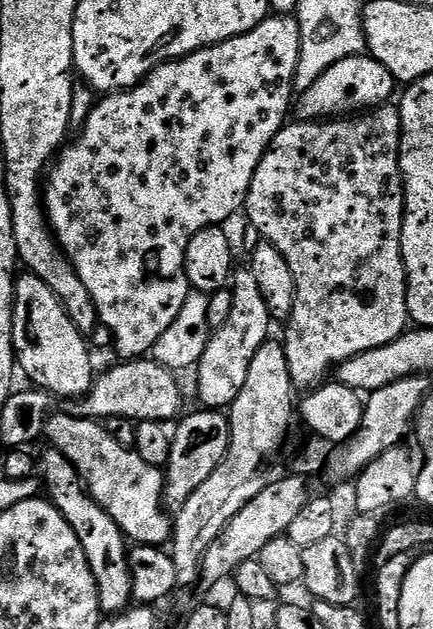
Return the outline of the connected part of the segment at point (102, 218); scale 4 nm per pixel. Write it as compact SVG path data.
M267 16L262 23L256 28L252 28L248 32L244 32L235 38L224 40L220 44L212 44L208 48L200 48L196 52L192 52L188 56L178 58L174 62L165 62L163 66L157 66L147 78L143 80L139 86L133 86L131 90L124 90L117 94L107 94L101 99L99 106L94 106L90 110L90 115L86 118L86 123L82 126L82 131L78 134L78 139L71 141L62 147L56 161L49 167L48 173L44 179L44 205L46 207L46 220L50 223L50 230L54 234L54 239L58 241L58 246L66 254L66 258L76 268L76 272L80 276L80 280L84 280L88 292L92 296L92 300L96 300L96 312L98 313L99 323L106 325L111 329L114 337L113 349L119 350L126 360L138 360L143 356L149 355L154 349L156 340L160 340L160 336L164 336L164 332L168 332L168 328L172 328L172 324L176 320L176 316L180 316L180 308L184 308L184 300L190 295L192 289L190 282L186 279L186 249L188 248L188 240L192 240L192 236L196 236L196 232L200 232L209 226L222 226L233 216L234 213L243 209L246 201L246 193L252 184L252 176L256 172L256 168L260 164L260 160L266 155L266 149L272 144L272 140L282 127L287 125L288 119L292 114L292 103L296 98L294 89L294 77L296 76L296 64L300 60L300 24L297 17L294 16Z

